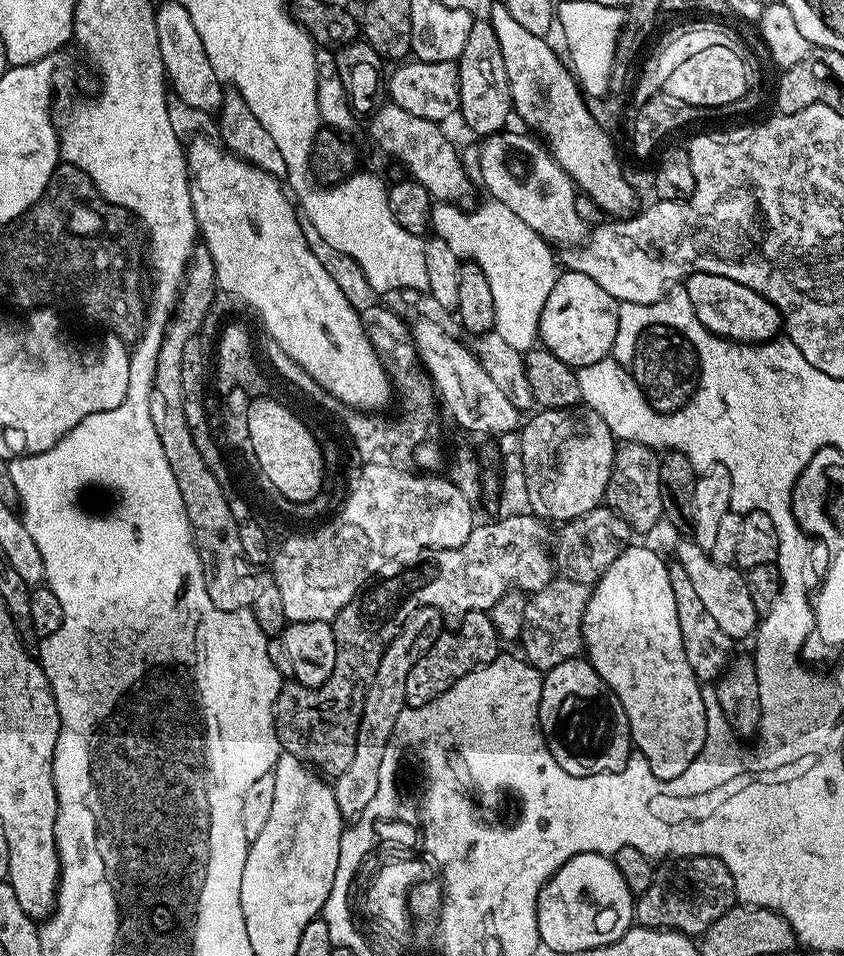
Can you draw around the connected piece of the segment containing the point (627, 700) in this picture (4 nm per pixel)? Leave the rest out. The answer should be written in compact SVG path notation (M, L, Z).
M635 546L625 548L622 554L618 554L618 558L614 558L614 562L610 562L606 574L602 574L602 578L596 581L591 589L591 596L584 614L583 651L586 653L588 663L594 666L594 670L602 678L602 682L606 682L606 686L610 686L616 693L618 702L628 719L635 751L644 755L646 762L650 762L651 770L660 779L676 778L682 774L690 766L690 762L697 758L706 742L708 720L706 706L702 706L701 681L696 679L694 670L690 670L690 662L686 662L686 650L682 646L682 630L678 630L678 610L674 607L674 590L670 587L668 577L668 564L654 549L635 548Z

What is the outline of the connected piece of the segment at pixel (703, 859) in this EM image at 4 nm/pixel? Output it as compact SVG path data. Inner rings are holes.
M712 856L668 858L653 871L650 890L639 893L634 920L641 928L669 928L699 938L737 903L734 874L726 862Z

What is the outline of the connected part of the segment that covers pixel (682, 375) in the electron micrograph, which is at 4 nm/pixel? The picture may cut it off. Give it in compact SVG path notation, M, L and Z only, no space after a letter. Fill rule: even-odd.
M652 325L637 340L630 371L655 412L677 412L692 399L699 385L700 357L681 332L665 325Z

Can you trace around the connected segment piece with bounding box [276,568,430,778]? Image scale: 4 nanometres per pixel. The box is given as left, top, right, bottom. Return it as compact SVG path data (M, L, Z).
M416 568L413 572L404 572L401 576L390 577L389 580L377 579L371 586L357 592L349 604L342 606L336 619L331 621L332 633L336 639L336 661L330 678L326 678L326 682L322 682L322 686L317 688L307 688L295 682L284 682L281 686L276 700L276 736L283 751L294 754L305 764L332 778L341 776L346 766L350 766L360 733L366 690L378 670L378 662L382 662L386 646L396 637L401 624L407 622L408 615L413 610L428 604L423 586L429 577L428 572L424 573L422 569Z

